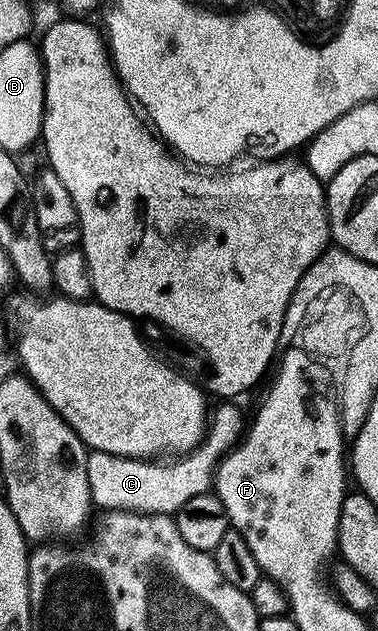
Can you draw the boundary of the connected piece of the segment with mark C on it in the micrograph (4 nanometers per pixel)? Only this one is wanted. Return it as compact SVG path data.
M224 401L220 408L211 412L208 420L208 425L204 433L204 439L198 444L192 451L189 451L187 455L183 457L173 458L171 461L149 461L146 459L127 459L121 455L111 455L110 453L102 453L101 451L92 451L88 457L88 464L86 465L86 477L90 481L90 493L92 494L93 504L97 508L104 511L136 511L139 515L171 515L175 516L176 512L182 509L182 505L186 505L186 501L190 501L190 497L198 497L199 495L209 494L210 488L214 483L214 476L216 474L216 466L224 458L225 454L232 450L233 446L240 442L245 430L246 430L246 415L243 415L238 408L235 407L235 402Z

